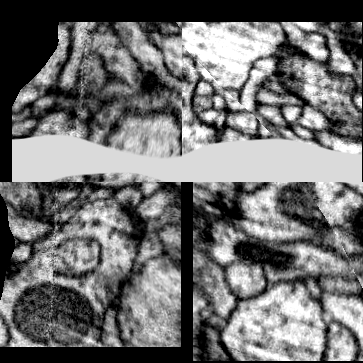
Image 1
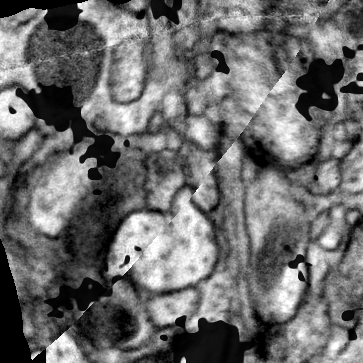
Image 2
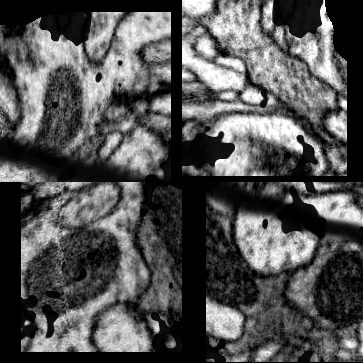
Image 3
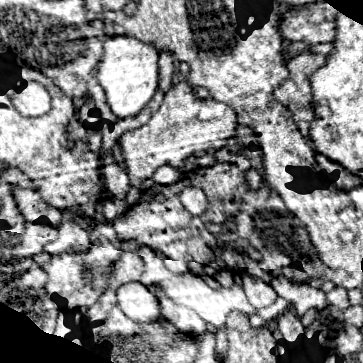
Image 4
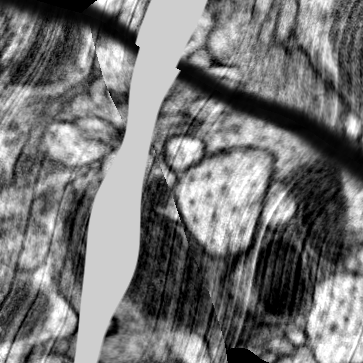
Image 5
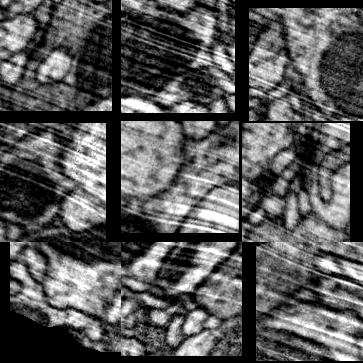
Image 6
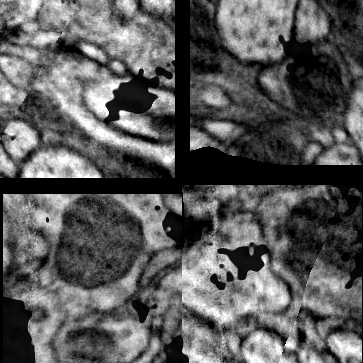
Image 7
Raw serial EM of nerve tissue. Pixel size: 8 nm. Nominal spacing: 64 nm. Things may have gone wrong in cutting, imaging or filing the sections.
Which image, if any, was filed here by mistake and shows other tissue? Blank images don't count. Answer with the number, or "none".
4

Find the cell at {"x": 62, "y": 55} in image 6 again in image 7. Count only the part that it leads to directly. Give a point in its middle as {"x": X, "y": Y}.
{"x": 214, "y": 96}

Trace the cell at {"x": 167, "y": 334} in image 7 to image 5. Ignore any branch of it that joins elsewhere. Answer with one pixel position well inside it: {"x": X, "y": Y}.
{"x": 157, "y": 274}

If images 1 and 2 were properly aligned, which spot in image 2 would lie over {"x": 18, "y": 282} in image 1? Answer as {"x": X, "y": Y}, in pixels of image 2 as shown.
{"x": 94, "y": 11}

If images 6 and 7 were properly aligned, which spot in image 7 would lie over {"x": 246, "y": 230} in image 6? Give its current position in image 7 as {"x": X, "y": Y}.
{"x": 107, "y": 58}

